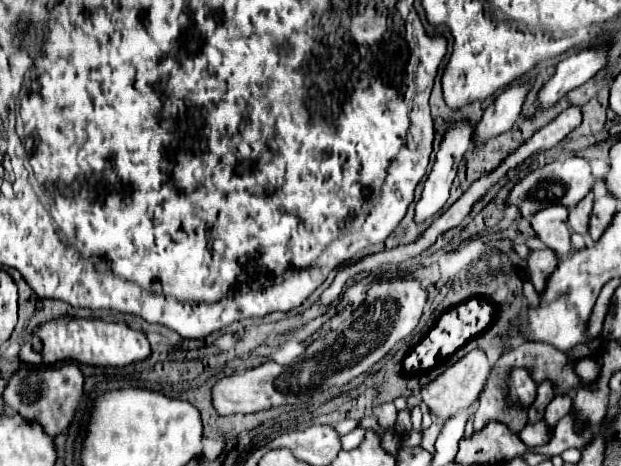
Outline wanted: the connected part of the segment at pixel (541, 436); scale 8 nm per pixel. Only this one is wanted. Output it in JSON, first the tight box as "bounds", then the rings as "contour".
{"bounds":[520,419,550,443],"contour":[[[544,419],[538,423],[528,423],[520,431],[520,439],[524,443],[546,443],[546,441],[550,441],[550,427],[546,425]]]}

